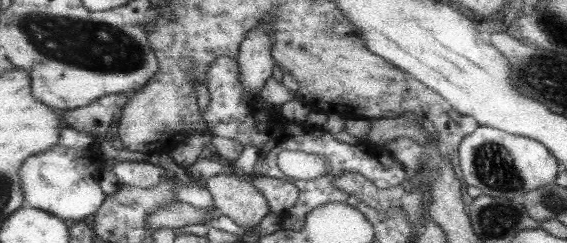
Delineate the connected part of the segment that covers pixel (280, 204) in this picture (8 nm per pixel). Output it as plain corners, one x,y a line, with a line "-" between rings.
254,176
254,184
269,201
271,213
283,216
299,198
299,189
289,179
276,179
270,176

